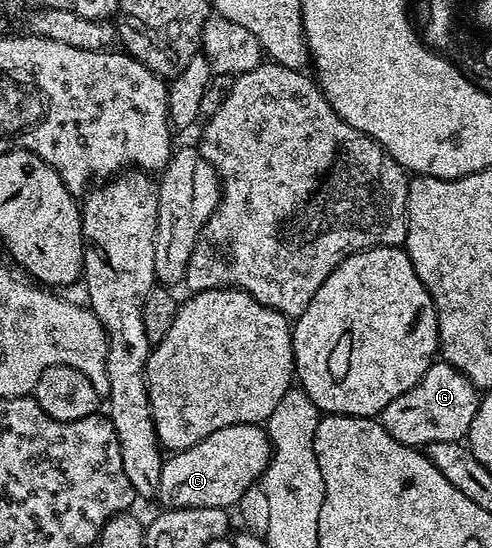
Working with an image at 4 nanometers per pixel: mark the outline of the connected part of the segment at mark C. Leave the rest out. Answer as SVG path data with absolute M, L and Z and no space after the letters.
M231 424L211 432L199 444L170 453L161 467L160 493L170 498L176 509L236 507L240 498L255 485L268 468L273 446L266 431L257 424Z

